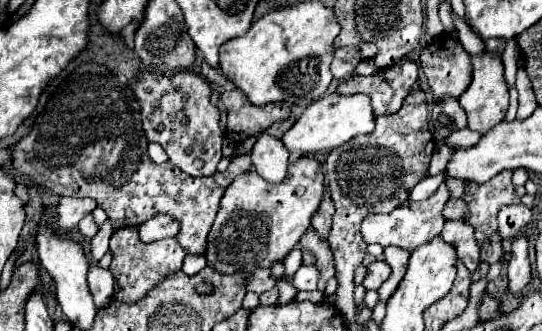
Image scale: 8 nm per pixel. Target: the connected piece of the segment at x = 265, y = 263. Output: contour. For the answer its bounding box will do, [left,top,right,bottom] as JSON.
[208,156,322,274]

